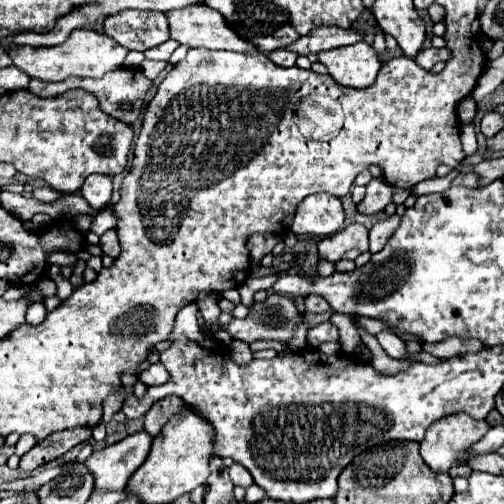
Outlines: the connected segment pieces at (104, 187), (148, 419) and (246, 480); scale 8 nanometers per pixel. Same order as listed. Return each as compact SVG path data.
M90 175L82 189L80 195L90 203L92 209L102 209L110 203L112 197L112 177L108 175Z
M170 395L170 397L160 399L160 401L154 403L154 405L150 407L150 411L146 413L146 417L144 417L144 429L146 429L152 437L158 435L160 429L162 429L162 425L170 419L172 413L180 411L182 405L184 405L184 401L182 401L180 397L176 397L176 395Z
M232 463L232 465L230 465L230 479L232 479L234 485L240 485L240 487L244 487L244 489L254 483L252 475L248 473L248 469L242 467L240 463Z

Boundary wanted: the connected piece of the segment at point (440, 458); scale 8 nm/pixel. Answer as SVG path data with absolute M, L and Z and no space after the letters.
M454 413L426 429L426 437L420 443L420 455L432 471L448 471L458 455L480 441L488 431L490 425L484 419L476 421L466 413Z

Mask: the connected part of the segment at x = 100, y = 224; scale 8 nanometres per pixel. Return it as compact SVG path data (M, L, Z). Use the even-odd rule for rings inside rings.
M106 209L106 211L100 211L100 213L94 217L94 221L92 221L92 225L90 225L90 231L102 235L104 231L108 231L108 229L112 229L112 227L116 227L114 213L110 213L110 211Z

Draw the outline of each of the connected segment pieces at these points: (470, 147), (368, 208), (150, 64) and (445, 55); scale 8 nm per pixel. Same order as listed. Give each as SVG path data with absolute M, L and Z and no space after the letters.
M464 123L462 125L462 131L460 131L460 137L462 137L462 149L464 149L464 155L474 155L476 153L476 133L474 133L474 123Z
M372 179L366 185L366 195L364 199L358 203L358 213L360 215L376 215L380 211L384 211L384 207L392 201L394 195L394 187L386 185L386 181L382 179Z
M146 59L146 61L140 65L140 69L142 69L142 73L144 73L148 79L156 79L166 65L168 65L166 61L148 61L148 59Z
M430 47L430 49L424 49L422 53L418 53L418 55L414 57L414 61L416 61L422 69L426 69L426 71L430 71L438 61L448 61L448 59L450 59L450 51L448 51L446 47L442 47L442 49Z

